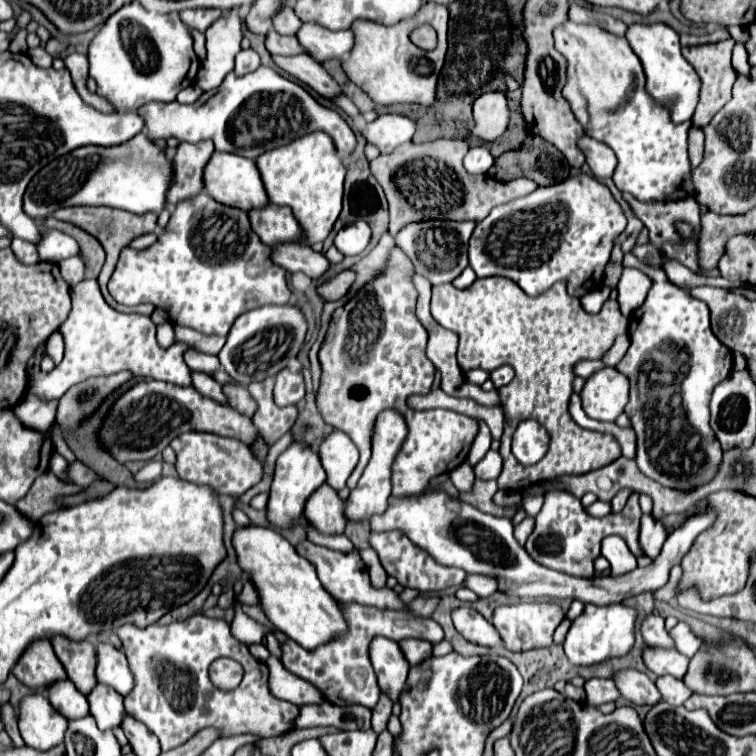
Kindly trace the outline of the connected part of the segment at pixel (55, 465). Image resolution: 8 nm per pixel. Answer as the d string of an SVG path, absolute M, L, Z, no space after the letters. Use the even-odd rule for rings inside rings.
M54 452L52 454L52 460L50 460L50 472L54 472L60 480L64 480L64 468L68 466L68 462L64 460L64 456L62 454L58 454L58 452Z

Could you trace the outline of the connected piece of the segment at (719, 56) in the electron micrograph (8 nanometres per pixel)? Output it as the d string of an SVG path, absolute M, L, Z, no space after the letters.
M728 38L724 42L716 42L716 44L704 44L704 46L690 46L684 48L682 54L684 58L696 68L696 72L702 78L702 94L700 94L700 104L696 108L696 116L692 118L692 124L696 128L704 128L710 124L710 120L714 118L714 114L732 98L732 86L736 80L736 72L732 68L732 48L734 48L734 40Z

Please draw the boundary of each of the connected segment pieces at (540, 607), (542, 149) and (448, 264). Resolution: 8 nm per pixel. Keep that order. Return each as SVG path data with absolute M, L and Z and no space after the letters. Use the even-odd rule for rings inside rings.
M542 600L542 602L520 602L520 604L506 604L498 606L492 616L492 624L500 632L504 640L504 648L512 652L524 652L532 648L544 648L552 644L552 634L556 626L564 620L564 610L558 602Z
M528 134L528 140L520 150L508 152L494 162L490 176L504 182L526 176L538 186L554 186L570 176L570 166L558 148Z
M430 220L424 224L408 224L400 236L396 236L398 248L412 260L414 270L428 278L432 284L452 282L468 266L468 240L474 230L474 222L448 222Z

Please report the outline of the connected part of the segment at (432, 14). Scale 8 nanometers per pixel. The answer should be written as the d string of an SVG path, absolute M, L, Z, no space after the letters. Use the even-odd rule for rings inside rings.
M424 4L416 20L406 20L404 24L396 24L394 28L372 24L372 22L352 24L352 30L356 32L356 48L352 50L352 56L342 60L344 72L378 106L394 106L394 104L432 106L436 102L438 76L444 66L444 58L448 50L448 40L446 40L448 16L450 16L448 8L440 4ZM422 24L430 24L438 32L438 46L432 52L420 50L410 40L410 32Z

